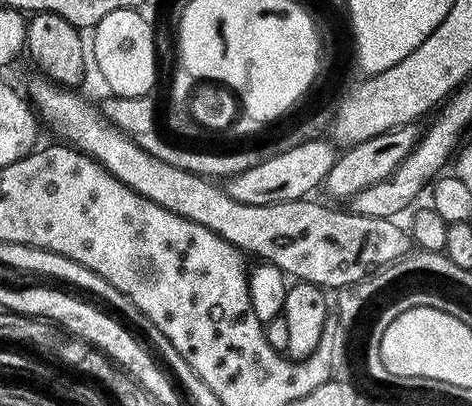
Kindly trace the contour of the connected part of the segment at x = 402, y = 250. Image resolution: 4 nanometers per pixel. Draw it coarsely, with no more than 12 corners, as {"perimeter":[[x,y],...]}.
{"perimeter":[[73,89],[29,101],[120,184],[283,274],[349,288],[412,250],[393,218],[240,204]]}

